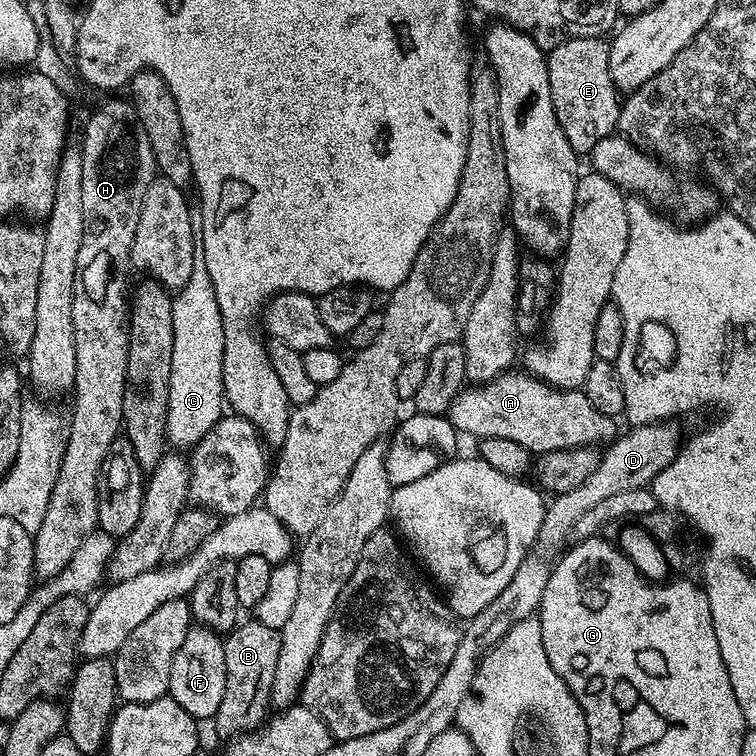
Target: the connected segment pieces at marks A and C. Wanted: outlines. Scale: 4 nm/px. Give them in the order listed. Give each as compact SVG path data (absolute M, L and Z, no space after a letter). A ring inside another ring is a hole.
M509 370L489 384L465 387L446 413L457 433L475 438L510 438L526 451L539 454L550 450L603 445L616 439L617 421L590 406L583 391L554 390L524 370Z
M203 251L194 254L194 268L186 286L171 297L173 306L174 350L171 355L167 443L176 450L191 450L225 415L222 354L224 319L218 310L218 298L206 270Z

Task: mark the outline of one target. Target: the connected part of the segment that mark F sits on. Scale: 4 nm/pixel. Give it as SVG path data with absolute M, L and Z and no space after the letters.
M203 626L189 627L186 638L182 638L182 646L178 654L174 654L174 662L170 666L170 686L168 695L186 714L190 714L198 722L211 721L215 717L218 705L222 702L222 694L226 694L226 654L224 641L211 628Z

